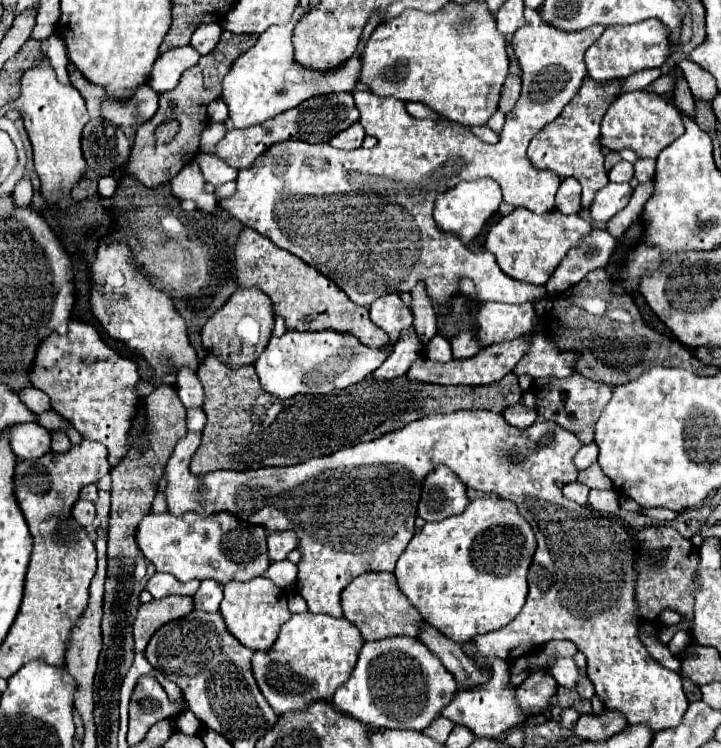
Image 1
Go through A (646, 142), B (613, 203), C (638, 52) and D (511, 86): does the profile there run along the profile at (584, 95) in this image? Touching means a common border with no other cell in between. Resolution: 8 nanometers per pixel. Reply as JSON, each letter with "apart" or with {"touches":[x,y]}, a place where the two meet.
{"A":{"touches":[604,116]},"B":{"touches":[595,193]},"C":{"touches":[605,81]},"D":"apart"}

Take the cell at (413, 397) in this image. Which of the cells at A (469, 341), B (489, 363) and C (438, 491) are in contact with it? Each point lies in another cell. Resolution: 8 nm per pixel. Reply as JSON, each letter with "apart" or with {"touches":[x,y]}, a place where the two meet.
{"A":"apart","B":{"touches":[457,384]},"C":"apart"}

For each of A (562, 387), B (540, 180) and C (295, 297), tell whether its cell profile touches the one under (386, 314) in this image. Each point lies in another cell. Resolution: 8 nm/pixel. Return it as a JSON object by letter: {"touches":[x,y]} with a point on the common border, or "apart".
{"A":"apart","B":{"touches":[383,295]},"C":{"touches":[377,325]}}

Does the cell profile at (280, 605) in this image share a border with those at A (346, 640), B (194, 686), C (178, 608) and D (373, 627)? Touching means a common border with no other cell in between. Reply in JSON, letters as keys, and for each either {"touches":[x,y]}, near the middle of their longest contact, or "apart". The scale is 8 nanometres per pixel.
{"A":{"touches":[276,638]},"B":{"touches":[232,634]},"C":"apart","D":"apart"}

